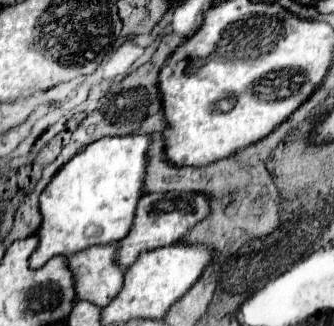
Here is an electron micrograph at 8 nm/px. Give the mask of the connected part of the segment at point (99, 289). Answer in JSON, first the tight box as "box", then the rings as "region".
{"box":[69,244,125,306],"region":[[[117,244],[91,246],[69,256],[69,266],[77,284],[77,300],[107,306],[123,288],[125,270],[117,262]]]}

